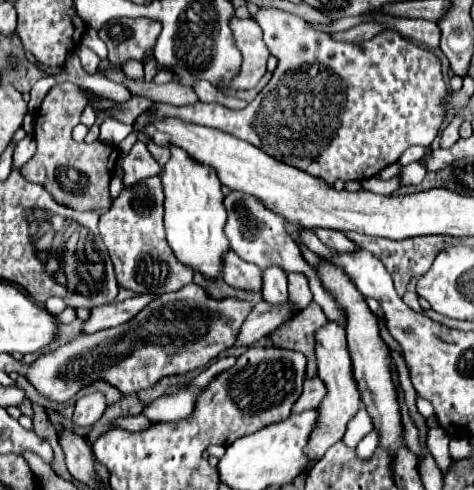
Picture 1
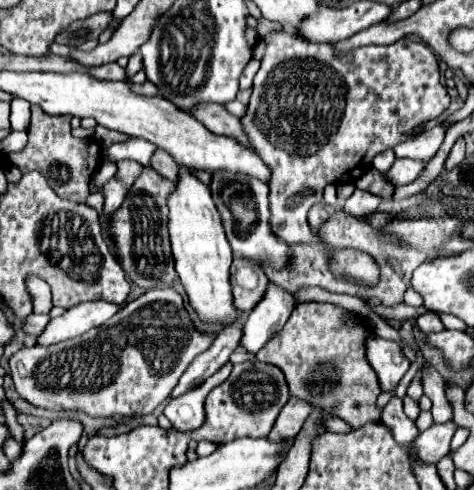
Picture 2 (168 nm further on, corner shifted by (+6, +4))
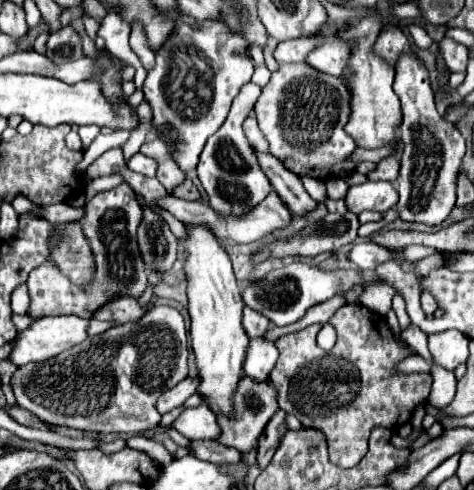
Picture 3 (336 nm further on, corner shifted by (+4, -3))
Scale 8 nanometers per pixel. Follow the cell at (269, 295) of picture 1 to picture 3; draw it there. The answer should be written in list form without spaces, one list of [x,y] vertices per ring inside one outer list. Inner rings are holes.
[[[266,336],[252,338],[244,360],[244,374],[254,380],[268,380],[270,370],[278,360],[278,348]]]

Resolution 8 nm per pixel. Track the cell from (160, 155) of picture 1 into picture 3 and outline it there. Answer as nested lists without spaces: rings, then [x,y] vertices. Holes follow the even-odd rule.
[[[186,178],[180,186],[176,186],[172,194],[174,194],[176,198],[184,198],[184,200],[198,200],[198,198],[200,198],[200,192],[196,190],[196,186],[192,184],[190,178]]]

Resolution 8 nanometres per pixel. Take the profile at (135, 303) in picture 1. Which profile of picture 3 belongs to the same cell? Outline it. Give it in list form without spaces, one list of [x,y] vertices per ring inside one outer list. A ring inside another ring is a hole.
[[[50,316],[34,322],[28,330],[18,334],[18,342],[14,352],[10,354],[10,362],[16,366],[28,362],[42,362],[58,356],[64,350],[80,344],[88,338],[90,318],[82,316]]]

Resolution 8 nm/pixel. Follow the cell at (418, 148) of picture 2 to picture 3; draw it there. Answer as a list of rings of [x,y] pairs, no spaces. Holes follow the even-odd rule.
[[[392,154],[392,156],[380,160],[378,168],[374,172],[370,172],[368,178],[370,180],[390,180],[390,182],[394,182],[394,178],[398,178],[398,172],[400,172],[400,158]]]

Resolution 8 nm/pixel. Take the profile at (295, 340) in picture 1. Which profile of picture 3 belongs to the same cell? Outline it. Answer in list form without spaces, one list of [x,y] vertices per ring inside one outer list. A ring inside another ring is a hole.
[[[346,304],[336,310],[330,318],[338,340],[330,352],[324,352],[316,346],[316,334],[322,324],[312,324],[300,332],[286,334],[276,340],[276,348],[280,350],[280,398],[278,404],[288,414],[294,414],[306,428],[318,428],[328,438],[330,460],[340,468],[354,468],[368,450],[368,436],[372,426],[384,428],[400,428],[410,422],[412,412],[418,402],[426,400],[430,394],[432,376],[430,374],[412,374],[412,376],[394,376],[394,364],[402,360],[402,356],[410,356],[408,348],[402,348],[394,338],[386,324],[386,318],[378,312],[368,310],[360,304]]]

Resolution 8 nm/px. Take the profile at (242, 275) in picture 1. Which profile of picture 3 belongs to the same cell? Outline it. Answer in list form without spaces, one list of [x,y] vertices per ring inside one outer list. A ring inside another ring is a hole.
[[[244,306],[244,330],[250,338],[262,336],[270,330],[270,320],[266,320],[266,316],[262,316],[260,312],[254,312],[252,308]]]

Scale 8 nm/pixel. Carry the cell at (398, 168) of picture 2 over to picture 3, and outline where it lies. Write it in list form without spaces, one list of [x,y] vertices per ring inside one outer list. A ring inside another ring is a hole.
[[[386,180],[350,186],[346,194],[346,206],[354,214],[360,214],[362,210],[388,212],[390,208],[394,208],[396,202],[398,202],[398,190],[394,188],[394,184]]]

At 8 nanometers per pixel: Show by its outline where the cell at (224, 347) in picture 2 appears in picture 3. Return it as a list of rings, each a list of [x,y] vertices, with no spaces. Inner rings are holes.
[[[194,376],[194,378],[184,378],[180,384],[176,384],[174,388],[166,390],[158,402],[156,402],[156,408],[160,414],[166,414],[174,408],[180,408],[192,394],[198,392],[198,386],[200,386],[200,376]]]

